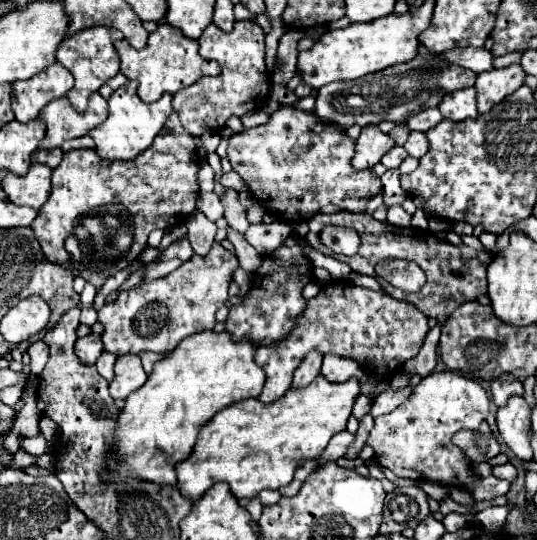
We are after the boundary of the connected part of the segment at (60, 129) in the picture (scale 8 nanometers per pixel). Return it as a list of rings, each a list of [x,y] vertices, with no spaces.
[[[94,93],[88,101],[84,113],[76,113],[66,97],[56,99],[52,105],[46,105],[40,113],[46,123],[46,137],[42,141],[44,149],[62,147],[64,141],[78,139],[90,133],[108,117],[108,103],[100,93]]]

